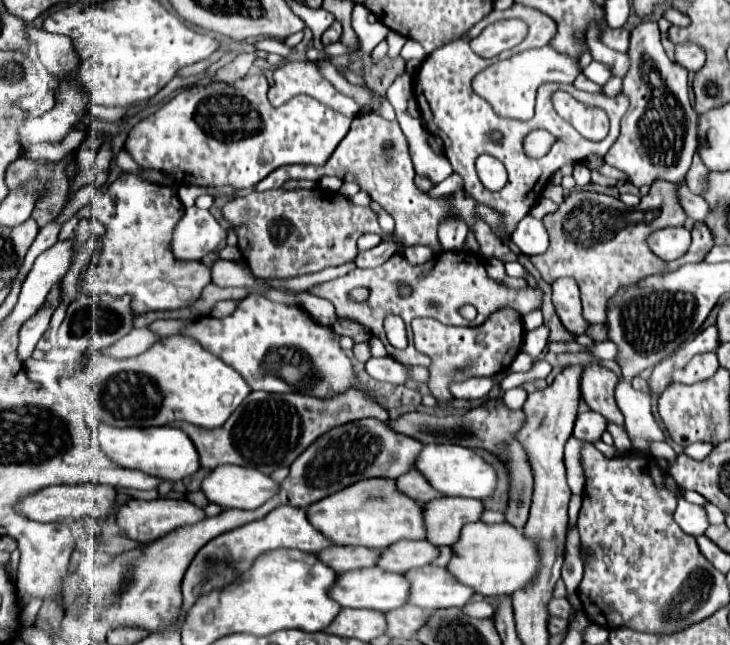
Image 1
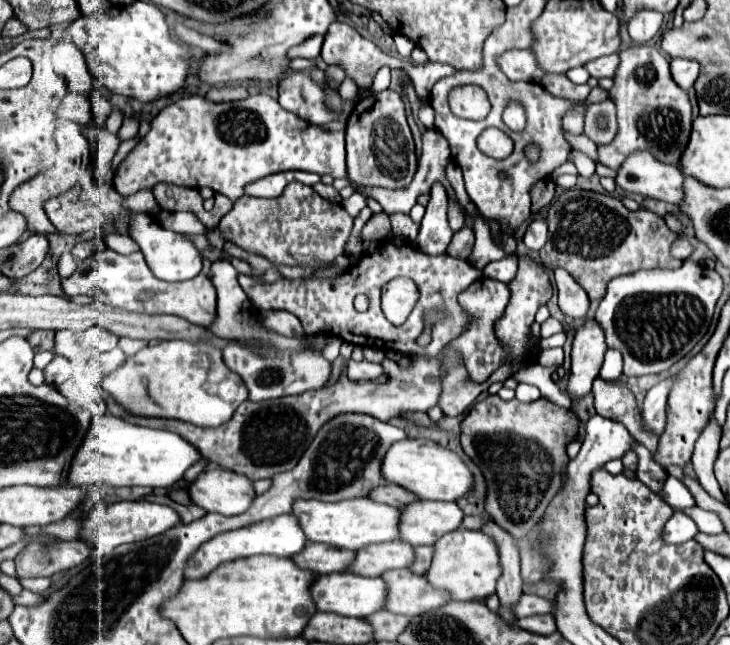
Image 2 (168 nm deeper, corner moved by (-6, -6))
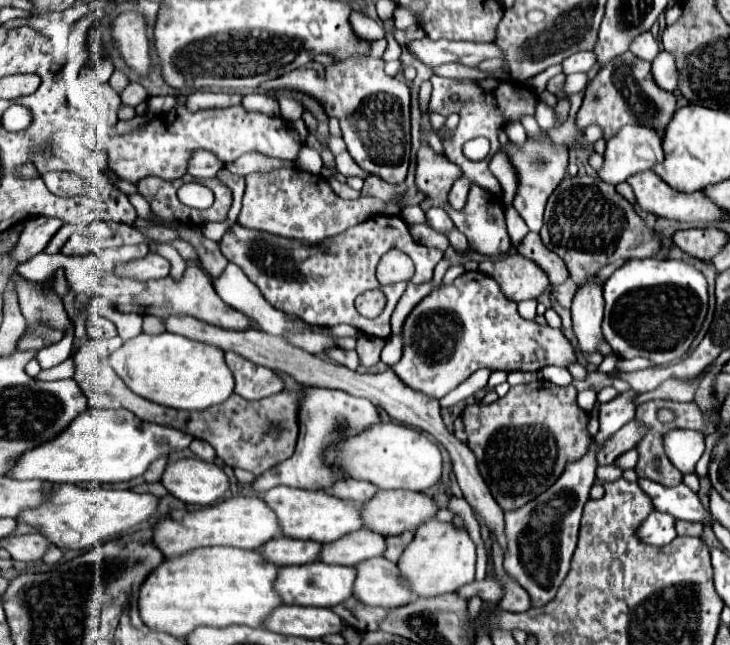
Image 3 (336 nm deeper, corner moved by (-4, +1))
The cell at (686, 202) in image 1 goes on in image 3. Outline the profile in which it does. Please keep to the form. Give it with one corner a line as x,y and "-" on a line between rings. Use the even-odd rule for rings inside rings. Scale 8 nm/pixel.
624,125
606,143
604,165
596,171
596,177
604,183
618,185
642,169
652,169
658,161
662,161
662,157
664,157
664,151
660,145
660,133
658,131
654,131
652,127
644,127
644,125

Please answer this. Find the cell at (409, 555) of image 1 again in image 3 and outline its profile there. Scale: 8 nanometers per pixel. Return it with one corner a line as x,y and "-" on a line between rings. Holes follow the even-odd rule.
358,529
354,533
346,533
342,541
332,541
322,545
318,553
318,561
352,567
358,561
380,557
384,549
386,549
386,541
382,535
370,529

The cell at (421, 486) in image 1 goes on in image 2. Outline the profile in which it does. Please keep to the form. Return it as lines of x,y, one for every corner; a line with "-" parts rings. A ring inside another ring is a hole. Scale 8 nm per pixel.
382,484
380,488
376,488
376,492
372,492
370,498
380,500
384,504
392,504
394,508
400,508
400,510
404,510
412,502
420,500
414,492
410,492
410,490
402,488
402,486
396,486
396,484

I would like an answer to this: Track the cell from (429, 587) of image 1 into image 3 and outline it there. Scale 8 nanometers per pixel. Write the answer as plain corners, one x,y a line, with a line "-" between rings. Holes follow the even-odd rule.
374,557
360,561
358,565
354,565
354,569
354,599
384,609
406,605
406,601
412,599
410,589
406,589
406,585
398,581
396,563
384,557

